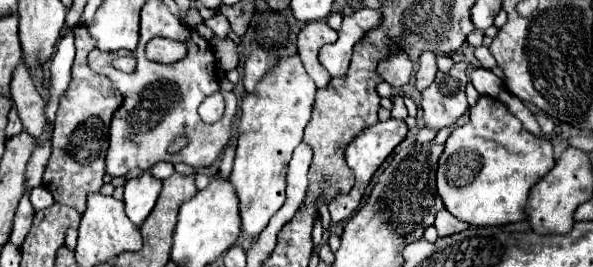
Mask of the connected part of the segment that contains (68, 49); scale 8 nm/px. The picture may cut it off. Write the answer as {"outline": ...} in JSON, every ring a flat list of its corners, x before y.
{"outline":[[79,24,71,26,69,32,59,40,57,52,55,52,53,62,51,62,51,104,45,108,45,116,51,122,55,120,59,96,65,92,65,88,71,82,71,64,73,64,73,58,75,58,75,38,73,38,73,34,75,34,77,26]]}

